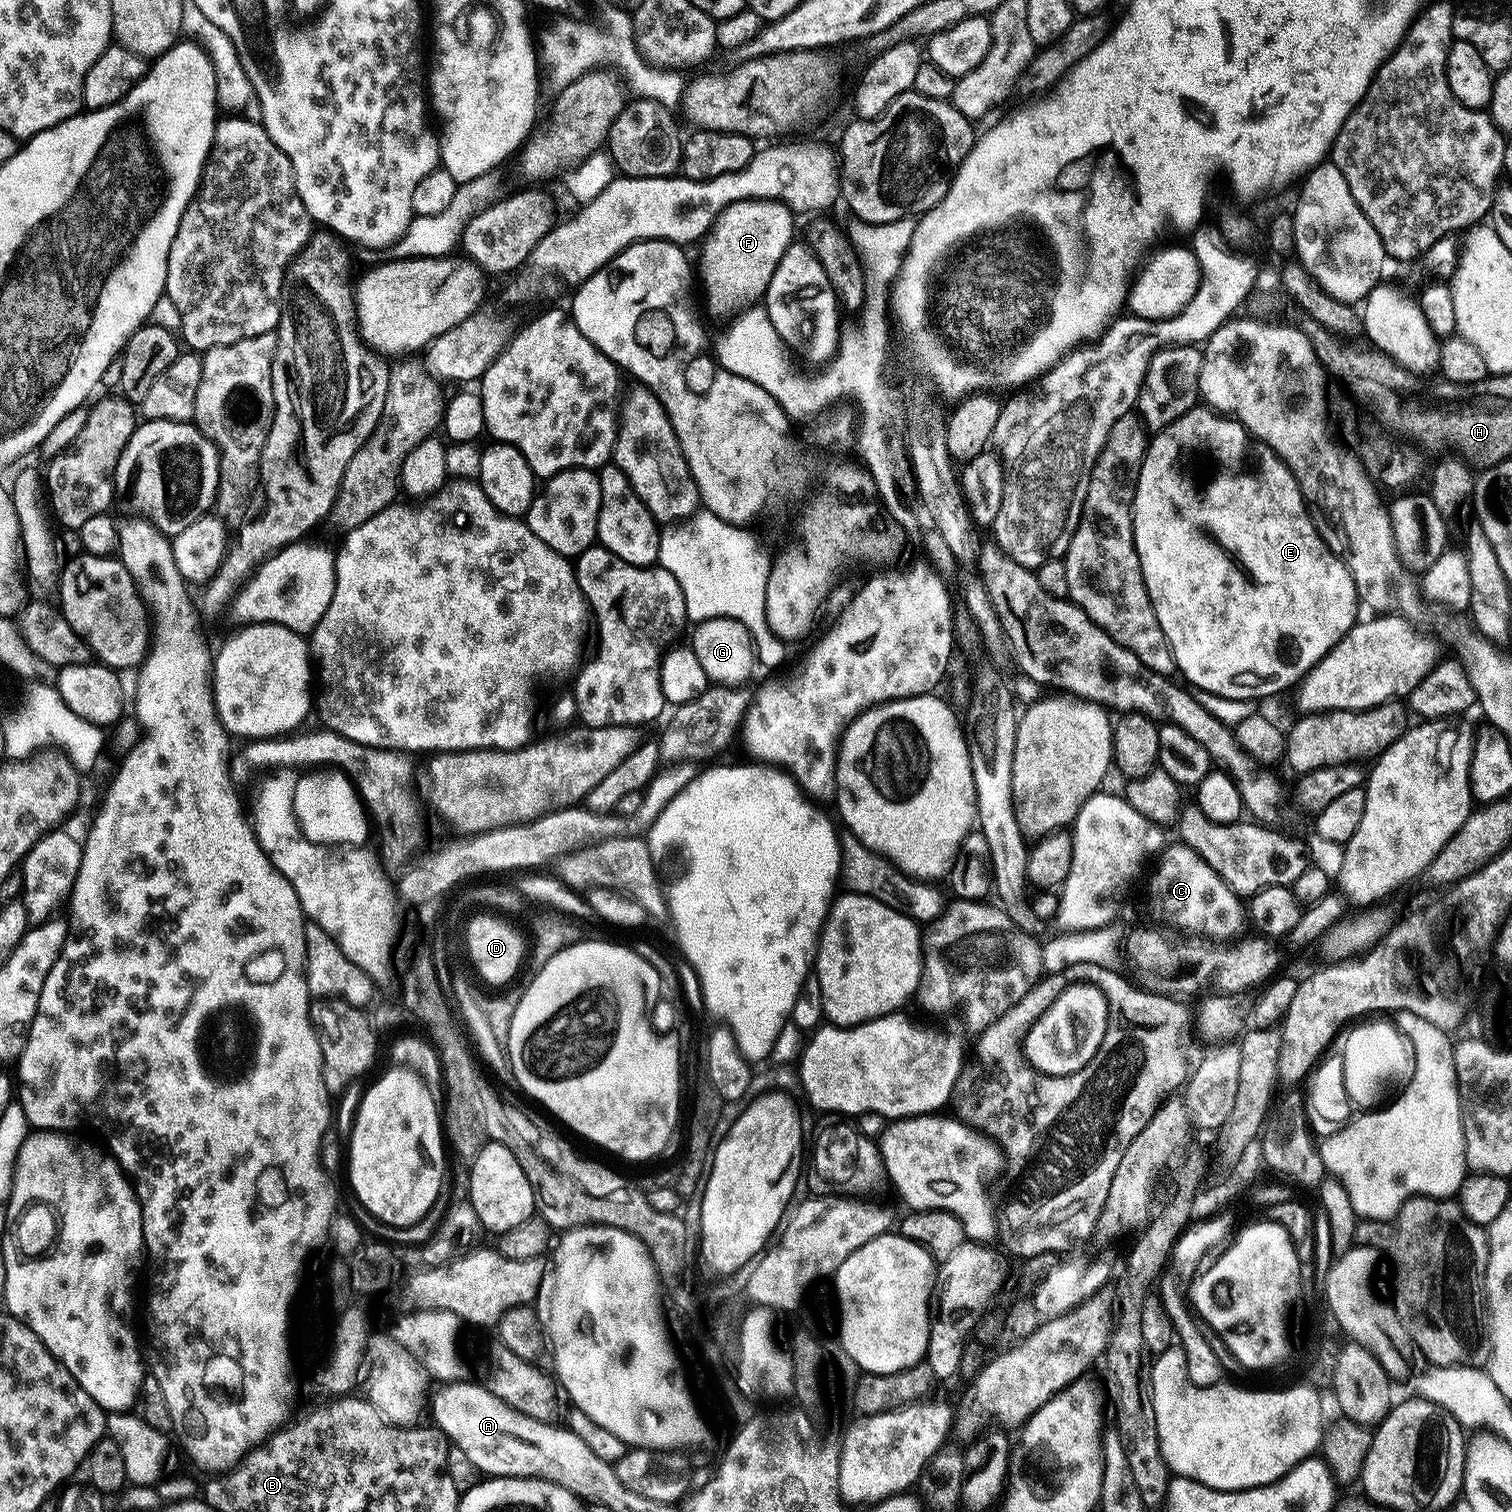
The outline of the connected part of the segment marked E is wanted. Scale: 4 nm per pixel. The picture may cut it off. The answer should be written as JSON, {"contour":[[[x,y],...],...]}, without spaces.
{"contour":[[[1207,407],[1191,408],[1182,418],[1166,426],[1161,432],[1151,437],[1148,452],[1140,464],[1140,473],[1136,483],[1136,497],[1132,503],[1132,533],[1136,543],[1136,553],[1142,566],[1142,578],[1146,582],[1146,590],[1150,594],[1150,602],[1154,606],[1154,614],[1158,614],[1158,626],[1162,626],[1162,634],[1167,638],[1170,650],[1176,659],[1179,675],[1184,675],[1193,689],[1218,694],[1222,698],[1238,698],[1239,700],[1259,701],[1259,696],[1272,696],[1275,692],[1284,692],[1288,687],[1299,685],[1309,670],[1321,660],[1332,647],[1352,629],[1357,623],[1356,587],[1347,563],[1340,560],[1328,549],[1326,541],[1320,537],[1314,521],[1308,517],[1310,511],[1304,496],[1300,493],[1300,484],[1296,478],[1290,478],[1292,473],[1281,460],[1274,460],[1274,476],[1268,476],[1270,496],[1266,500],[1274,502],[1274,510],[1230,510],[1228,488],[1240,478],[1246,480],[1248,472],[1256,472],[1258,460],[1254,460],[1254,450],[1250,446],[1248,432],[1238,430],[1240,423],[1231,418],[1225,418],[1221,413]]]}

